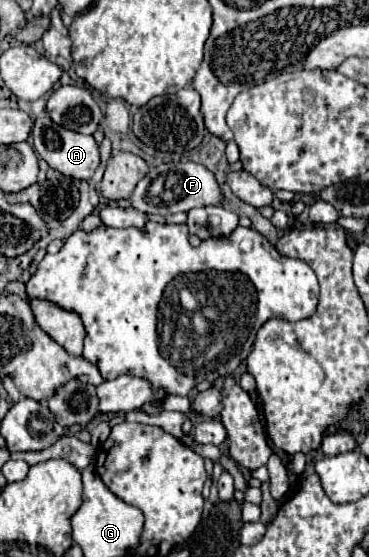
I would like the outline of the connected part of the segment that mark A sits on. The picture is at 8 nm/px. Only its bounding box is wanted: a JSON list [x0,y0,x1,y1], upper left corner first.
[32,117,100,181]

